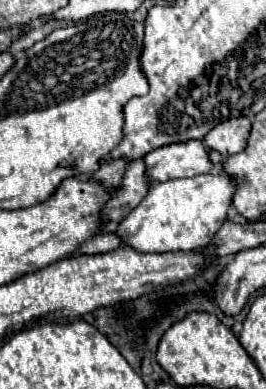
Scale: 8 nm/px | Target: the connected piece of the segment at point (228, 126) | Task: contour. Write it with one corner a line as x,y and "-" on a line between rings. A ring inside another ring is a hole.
246,116
240,118
230,118
214,126
206,136
204,144
208,150
216,150
222,156
232,156
238,154
246,148
246,138
250,132
250,120

